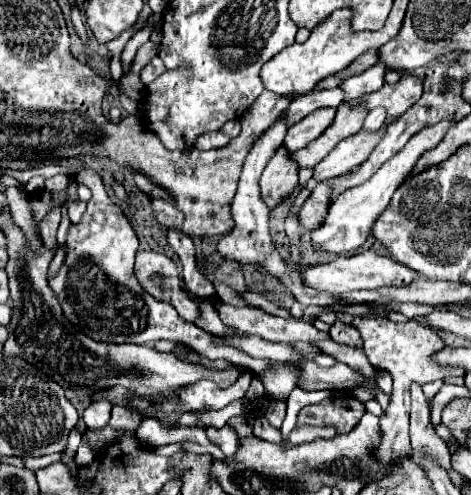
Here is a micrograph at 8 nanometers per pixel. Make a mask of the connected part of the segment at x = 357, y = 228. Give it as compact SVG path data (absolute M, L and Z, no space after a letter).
M443 120L441 124L433 124L433 128L423 128L421 132L413 136L413 140L409 140L409 144L405 144L405 148L401 148L401 152L397 152L397 156L387 160L365 184L357 188L349 188L349 192L343 192L341 196L337 196L337 200L333 200L329 208L327 218L323 220L323 226L311 232L313 248L321 248L333 254L345 254L345 252L357 250L367 240L375 218L387 208L395 188L407 180L409 172L413 172L413 164L417 164L417 160L421 158L421 152L435 148L439 140L445 138L445 132L449 132L449 128L453 128L449 120Z

